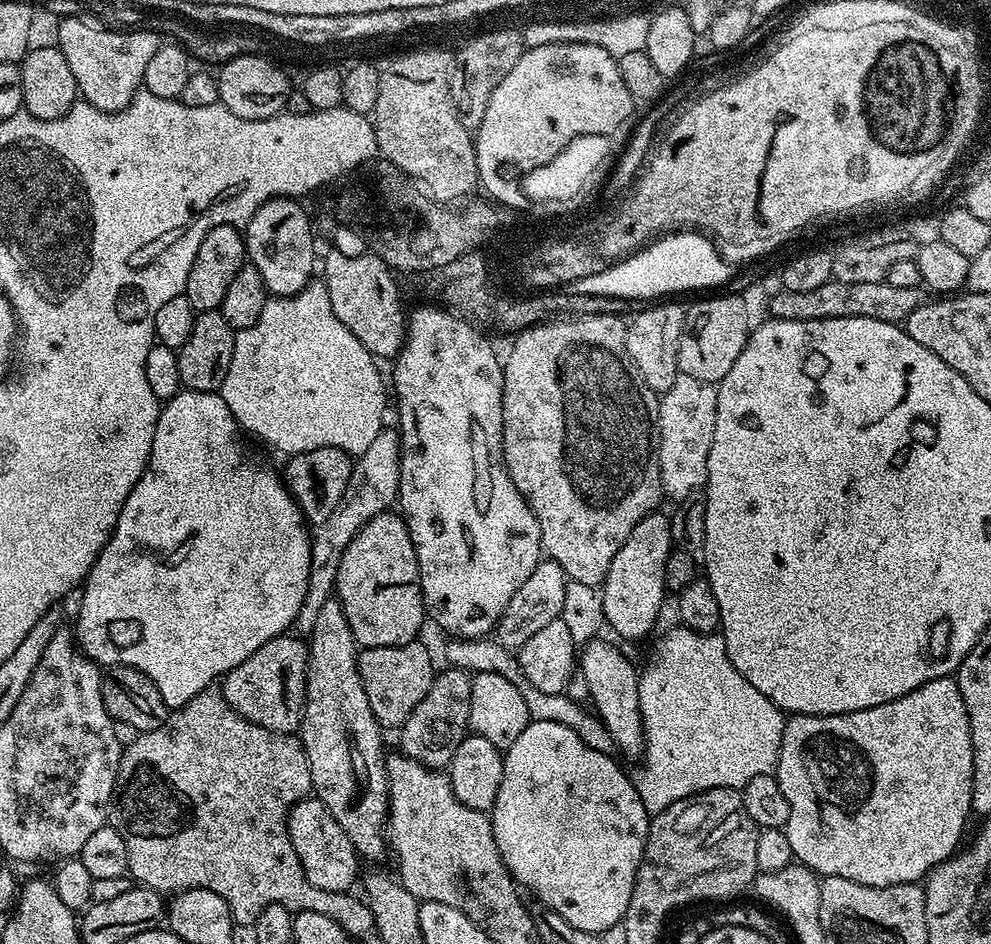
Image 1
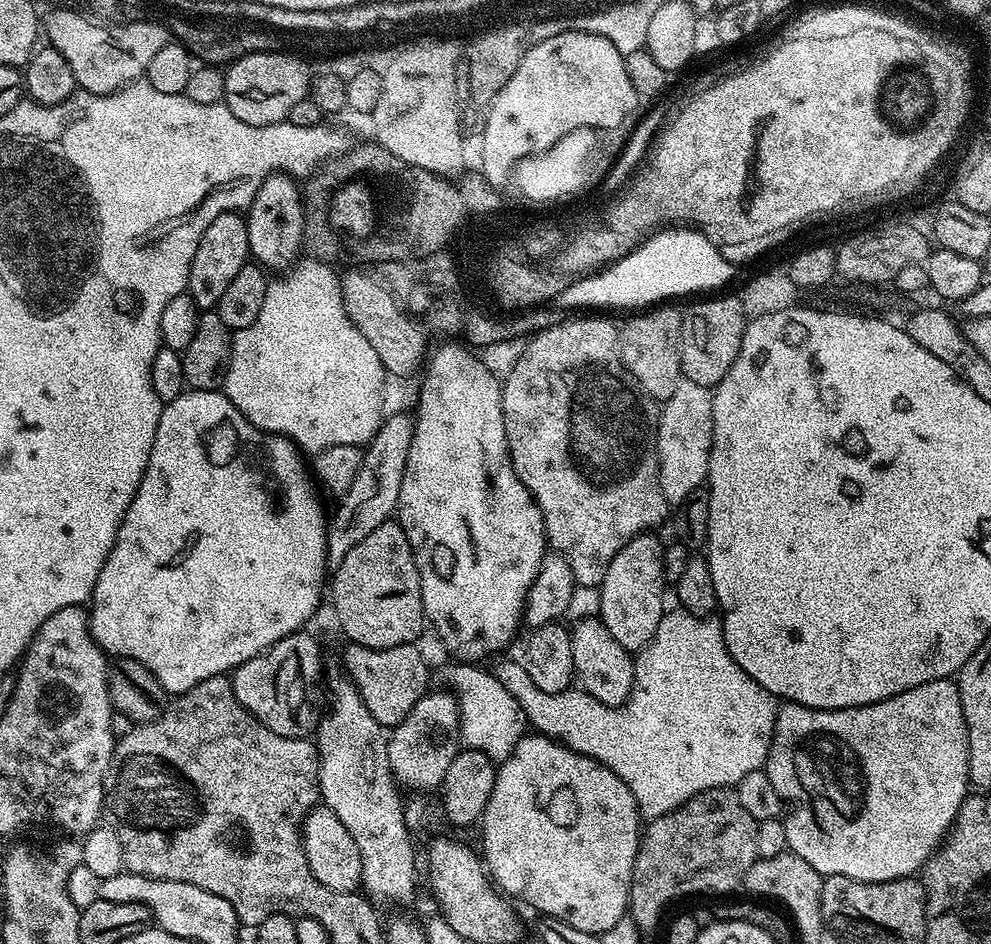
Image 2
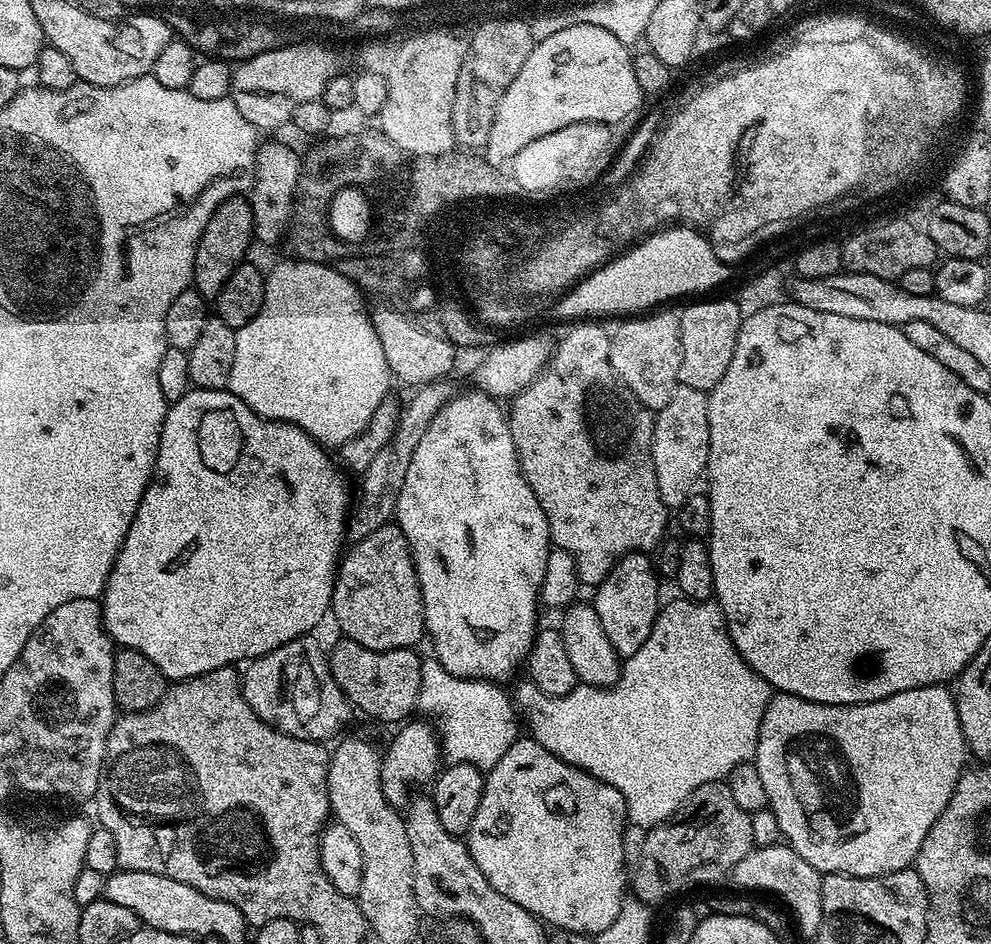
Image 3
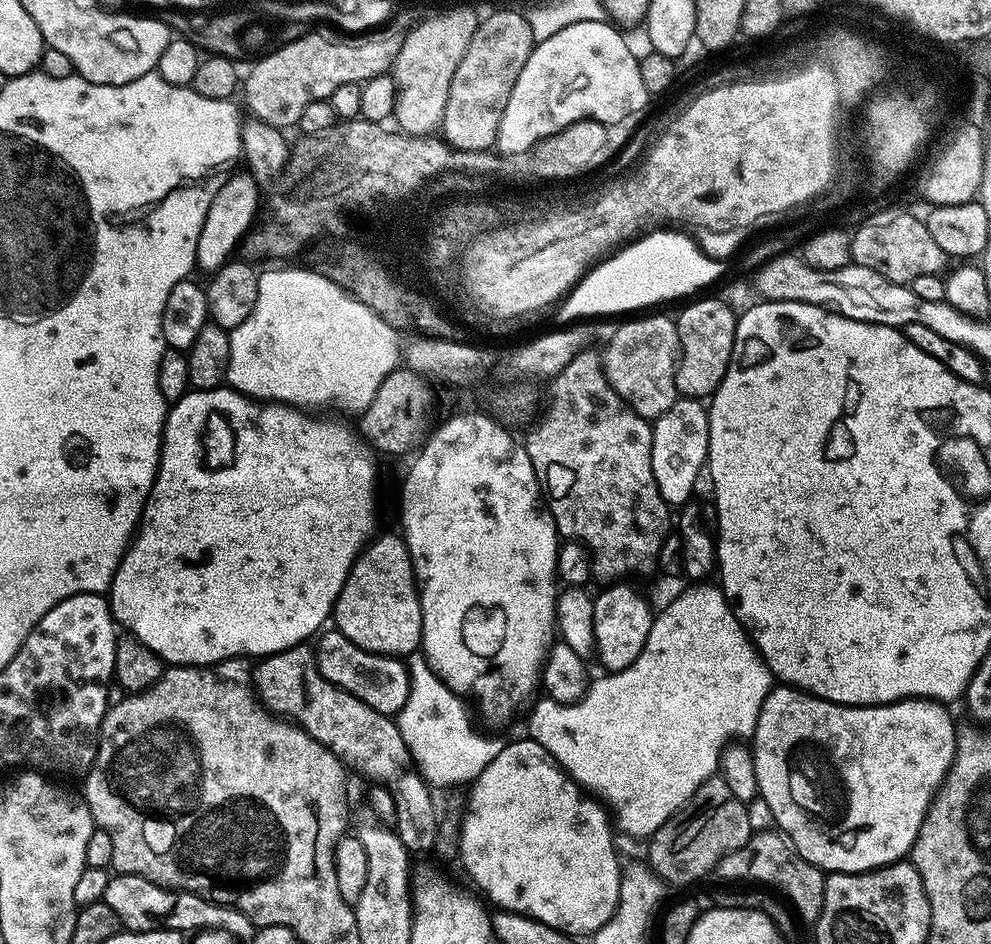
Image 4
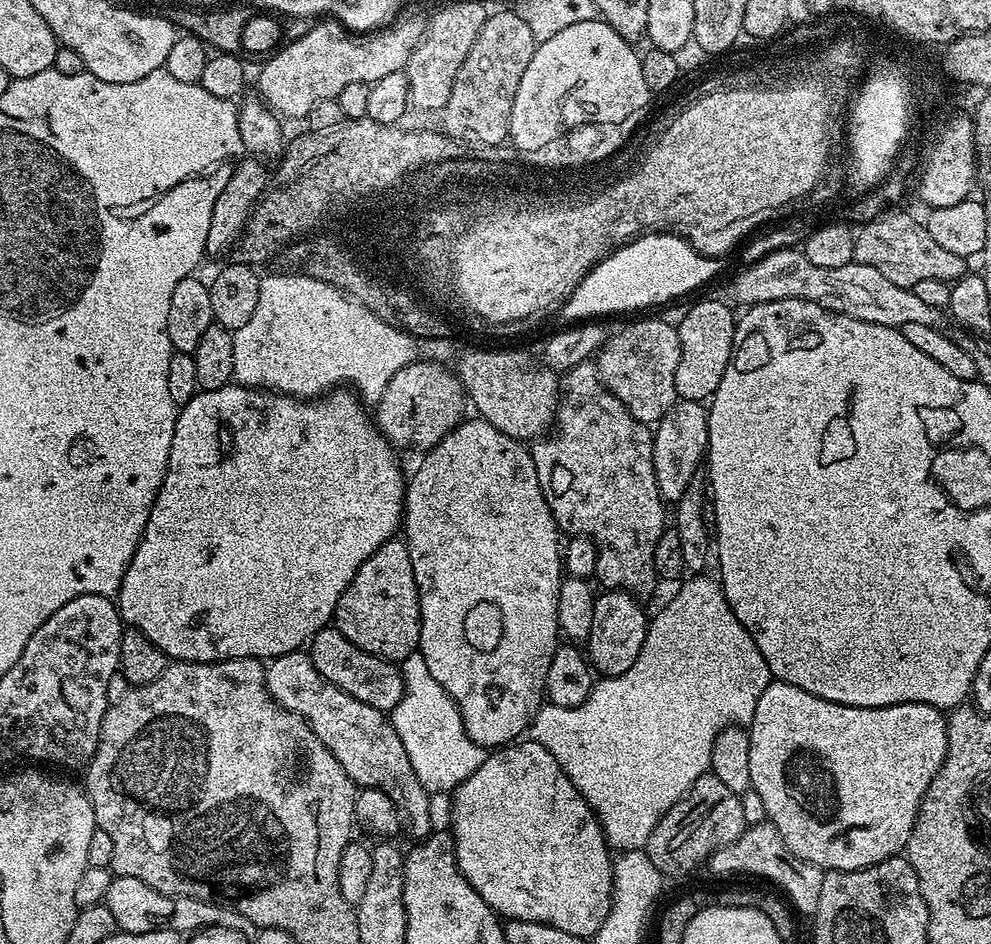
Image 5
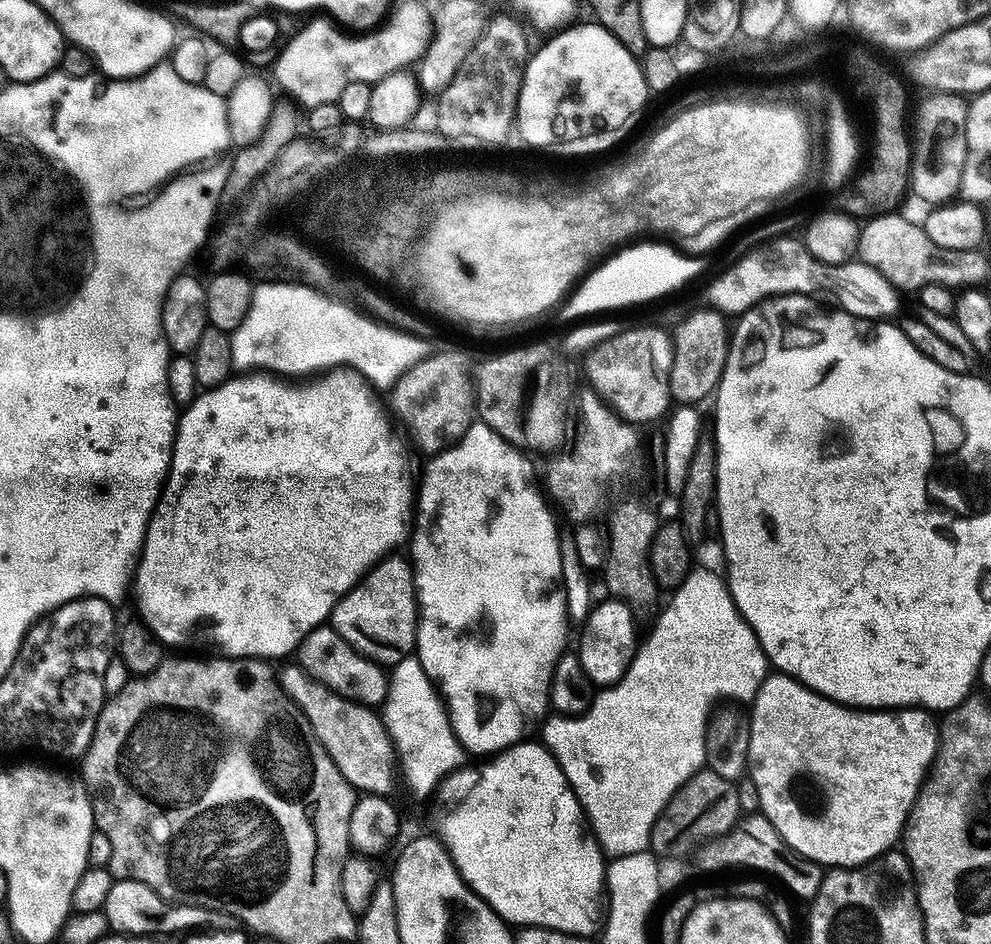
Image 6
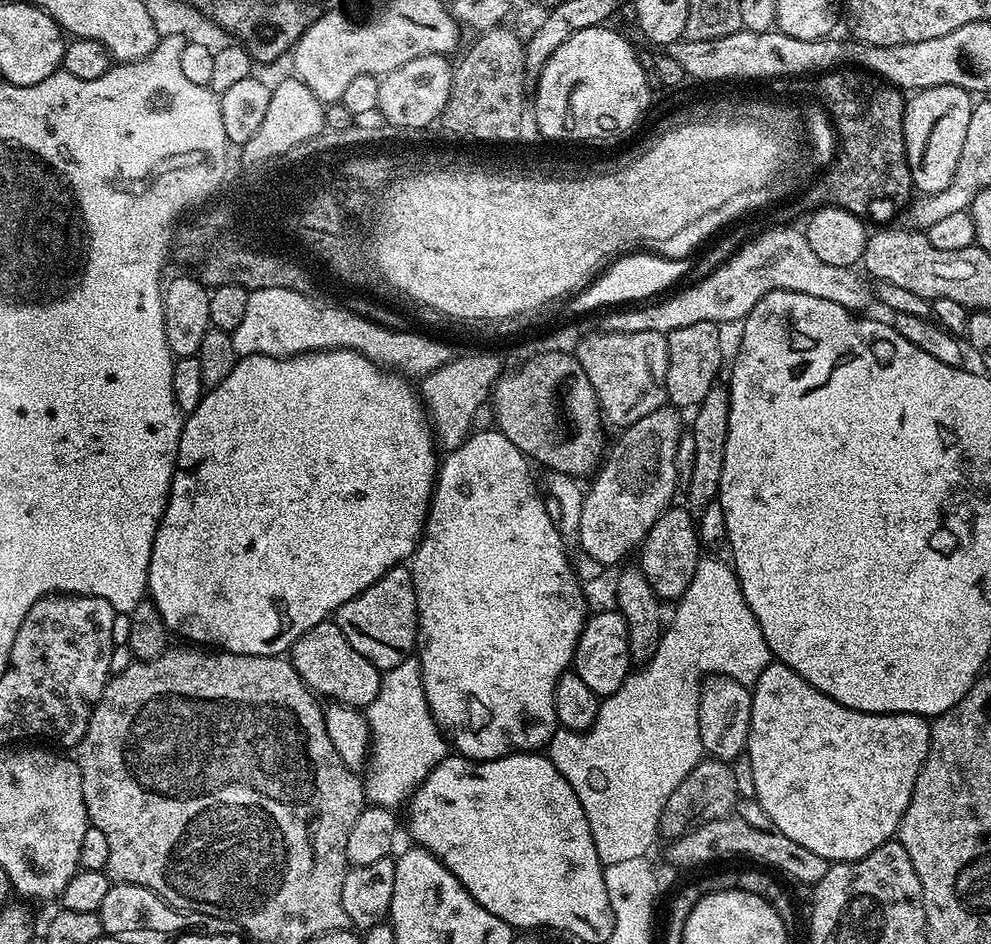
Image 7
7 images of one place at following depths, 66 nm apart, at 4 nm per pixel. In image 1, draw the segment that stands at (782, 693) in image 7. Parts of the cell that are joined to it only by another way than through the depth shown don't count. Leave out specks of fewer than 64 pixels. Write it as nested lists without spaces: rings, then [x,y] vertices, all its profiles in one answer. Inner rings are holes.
[[[943,676],[910,690],[910,694],[902,694],[902,698],[882,702],[882,706],[870,706],[866,710],[829,716],[789,715],[784,721],[782,746],[774,775],[778,786],[782,786],[782,794],[786,794],[786,802],[790,802],[790,818],[783,826],[786,838],[790,838],[790,850],[793,857],[805,868],[816,873],[817,877],[850,878],[859,884],[879,888],[923,881],[933,868],[938,867],[961,847],[960,839],[964,836],[968,816],[973,815],[974,746],[970,734],[970,718],[966,714],[966,702],[962,702],[962,690],[958,690],[952,676]]]

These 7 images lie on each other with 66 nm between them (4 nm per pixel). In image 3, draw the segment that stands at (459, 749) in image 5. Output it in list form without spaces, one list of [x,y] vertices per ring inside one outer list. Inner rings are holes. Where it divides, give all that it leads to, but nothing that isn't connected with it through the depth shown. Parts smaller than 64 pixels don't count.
[[[435,658],[425,659],[420,669],[422,682],[418,708],[438,725],[443,759],[449,765],[473,764],[481,770],[495,766],[502,754],[506,754],[506,750],[510,750],[512,743],[518,739],[518,709],[513,697],[509,693],[507,696],[500,689],[503,687],[491,680],[465,680],[450,674]]]

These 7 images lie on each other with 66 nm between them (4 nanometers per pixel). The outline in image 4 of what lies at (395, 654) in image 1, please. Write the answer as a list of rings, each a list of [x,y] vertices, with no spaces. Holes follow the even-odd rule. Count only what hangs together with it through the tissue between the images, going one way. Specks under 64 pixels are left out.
[[[325,631],[314,644],[316,665],[320,673],[334,686],[354,694],[358,702],[366,702],[370,710],[378,710],[378,714],[390,717],[399,714],[402,706],[406,706],[410,690],[407,663],[394,656],[383,656],[377,652],[362,650],[354,646],[354,642],[350,642],[350,638],[346,638],[341,632],[328,631]]]

